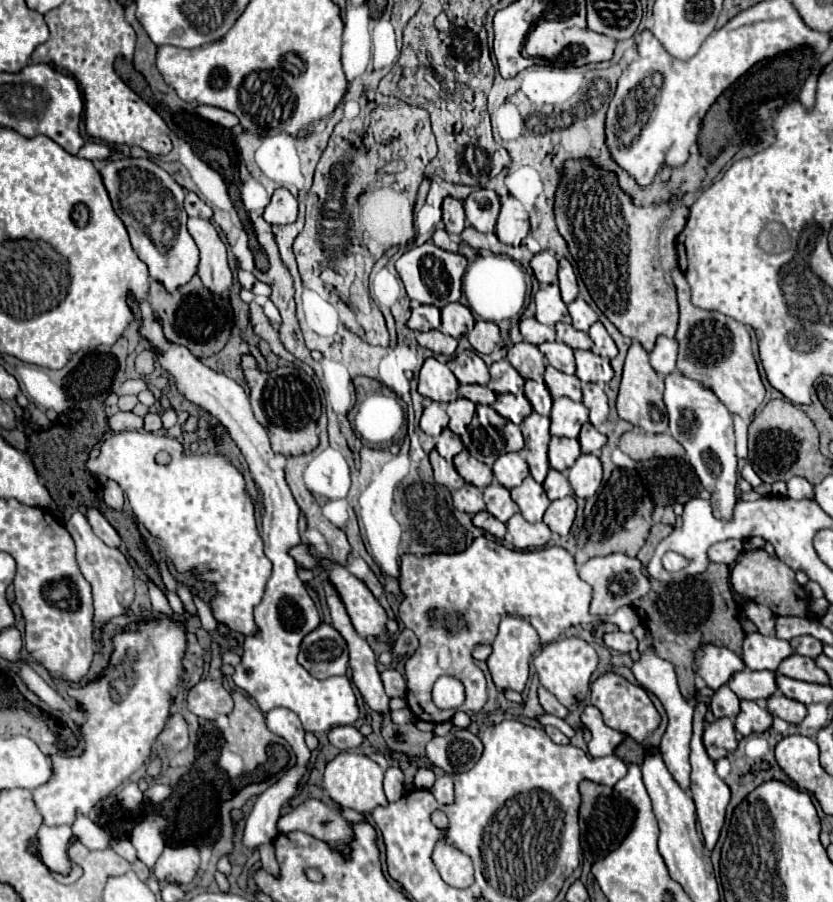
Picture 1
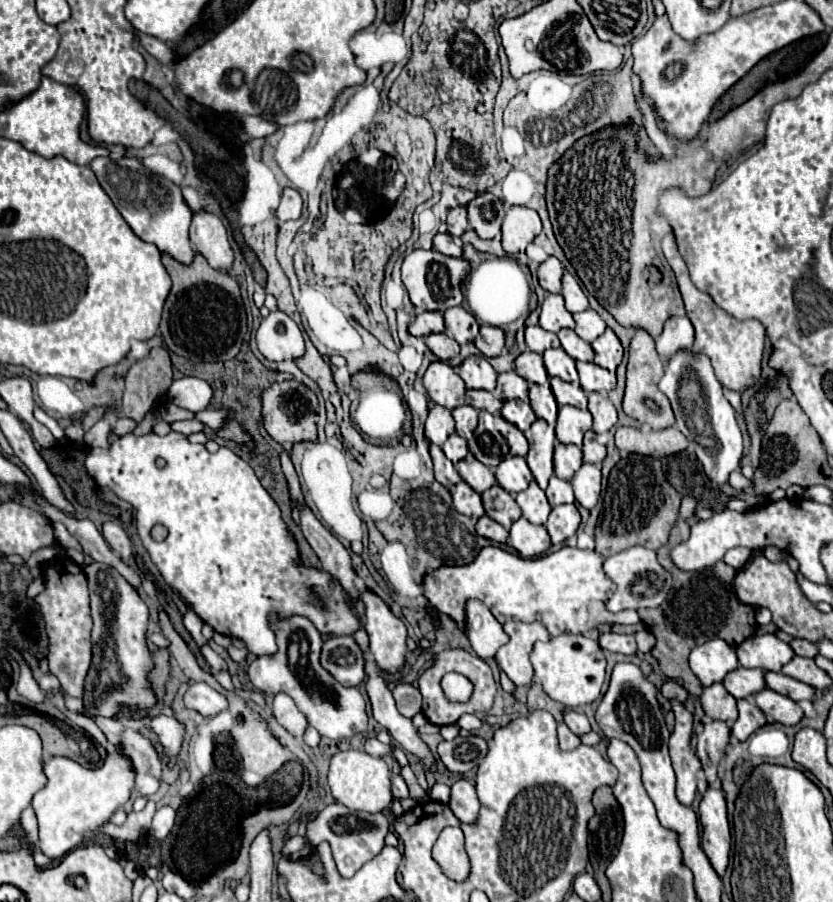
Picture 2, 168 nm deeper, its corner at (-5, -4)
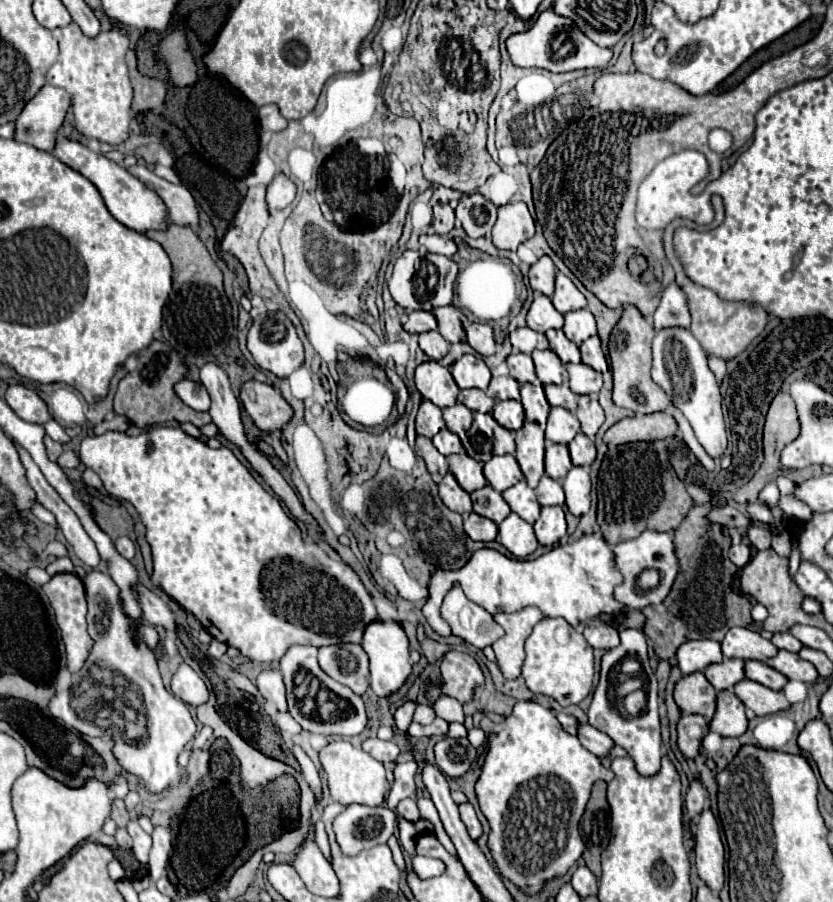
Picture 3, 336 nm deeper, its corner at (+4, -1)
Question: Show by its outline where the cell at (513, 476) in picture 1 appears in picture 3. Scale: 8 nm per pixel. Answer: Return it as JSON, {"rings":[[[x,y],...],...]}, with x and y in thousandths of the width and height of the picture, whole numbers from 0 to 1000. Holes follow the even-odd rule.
{"rings":[[[592,506],[587,512],[582,512],[582,530],[585,534],[597,543],[604,545],[628,532],[628,523],[618,510],[618,506]]]}

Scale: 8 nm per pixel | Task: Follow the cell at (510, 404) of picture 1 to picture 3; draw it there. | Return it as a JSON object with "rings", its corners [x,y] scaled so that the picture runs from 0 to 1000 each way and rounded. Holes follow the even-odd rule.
{"rings":[[[604,443],[592,452],[592,463],[609,477],[618,479],[628,472],[630,466],[630,455],[623,446],[618,443]]]}

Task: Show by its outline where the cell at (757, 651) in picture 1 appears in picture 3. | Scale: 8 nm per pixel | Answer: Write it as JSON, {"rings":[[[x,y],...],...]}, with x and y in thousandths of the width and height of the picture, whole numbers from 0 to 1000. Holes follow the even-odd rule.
{"rings":[[[882,694],[870,703],[866,712],[866,721],[868,727],[873,729],[914,732],[914,734],[933,725],[933,718],[926,714],[926,710],[918,710],[909,701],[892,694]]]}

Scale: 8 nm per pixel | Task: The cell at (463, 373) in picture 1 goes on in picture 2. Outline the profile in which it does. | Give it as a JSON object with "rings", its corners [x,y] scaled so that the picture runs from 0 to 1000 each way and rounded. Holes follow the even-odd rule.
{"rings":[[[564,394],[557,398],[555,405],[545,407],[547,414],[557,420],[562,431],[581,431],[581,433],[593,433],[595,429],[595,418],[598,414],[591,409],[583,396],[571,396]]]}

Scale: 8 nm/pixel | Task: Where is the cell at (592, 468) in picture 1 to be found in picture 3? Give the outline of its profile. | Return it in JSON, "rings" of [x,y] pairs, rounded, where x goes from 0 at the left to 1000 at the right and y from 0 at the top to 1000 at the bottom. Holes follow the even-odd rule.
{"rings":[[[690,517],[681,523],[681,528],[673,532],[678,543],[681,563],[688,572],[700,572],[707,568],[709,561],[709,530],[705,519]]]}

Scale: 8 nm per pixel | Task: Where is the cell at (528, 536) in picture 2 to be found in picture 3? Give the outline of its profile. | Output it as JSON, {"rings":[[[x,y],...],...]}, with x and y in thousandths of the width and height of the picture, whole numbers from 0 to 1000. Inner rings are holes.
{"rings":[[[613,568],[599,581],[599,599],[618,619],[633,619],[645,608],[640,583],[623,574],[618,568]]]}

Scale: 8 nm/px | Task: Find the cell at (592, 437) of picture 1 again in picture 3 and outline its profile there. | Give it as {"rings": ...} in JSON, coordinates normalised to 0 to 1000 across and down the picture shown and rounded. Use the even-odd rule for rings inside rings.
{"rings":[[[700,479],[683,490],[683,501],[688,517],[709,517],[714,510],[714,492]]]}

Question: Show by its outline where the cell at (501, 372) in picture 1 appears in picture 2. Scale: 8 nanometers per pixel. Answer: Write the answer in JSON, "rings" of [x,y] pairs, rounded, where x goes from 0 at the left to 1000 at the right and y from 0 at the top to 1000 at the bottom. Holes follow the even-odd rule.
{"rings":[[[619,411],[600,414],[598,427],[591,436],[603,445],[610,445],[610,442],[634,445],[634,425],[629,420],[624,420],[624,416],[619,416]]]}

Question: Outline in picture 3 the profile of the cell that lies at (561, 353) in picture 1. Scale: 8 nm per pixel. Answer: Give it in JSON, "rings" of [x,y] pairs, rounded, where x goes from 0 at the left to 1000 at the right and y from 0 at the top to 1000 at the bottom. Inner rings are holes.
{"rings":[[[642,388],[640,390],[642,412],[652,426],[681,426],[683,417],[671,395],[664,388]]]}

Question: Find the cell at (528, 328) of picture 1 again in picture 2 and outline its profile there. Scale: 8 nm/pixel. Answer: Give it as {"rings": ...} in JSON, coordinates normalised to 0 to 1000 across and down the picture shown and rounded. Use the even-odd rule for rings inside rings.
{"rings":[[[641,360],[641,363],[631,363],[631,382],[636,389],[653,391],[660,385],[672,385],[672,378],[665,369],[653,367],[648,360]]]}

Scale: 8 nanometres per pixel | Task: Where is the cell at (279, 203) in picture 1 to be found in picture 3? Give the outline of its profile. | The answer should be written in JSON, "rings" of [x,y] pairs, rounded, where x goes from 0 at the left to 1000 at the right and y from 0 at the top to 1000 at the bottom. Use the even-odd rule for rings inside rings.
{"rings":[[[335,191],[321,206],[321,226],[325,233],[337,233],[352,224],[354,215],[357,215],[354,202]]]}

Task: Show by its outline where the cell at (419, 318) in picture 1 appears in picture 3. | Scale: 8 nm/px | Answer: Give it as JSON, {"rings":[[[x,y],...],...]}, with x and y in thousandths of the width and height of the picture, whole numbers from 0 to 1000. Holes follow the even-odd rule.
{"rings":[[[501,344],[493,346],[484,359],[484,364],[493,370],[505,370],[505,368],[515,368],[515,366],[525,366],[525,355],[517,346],[510,344]]]}

